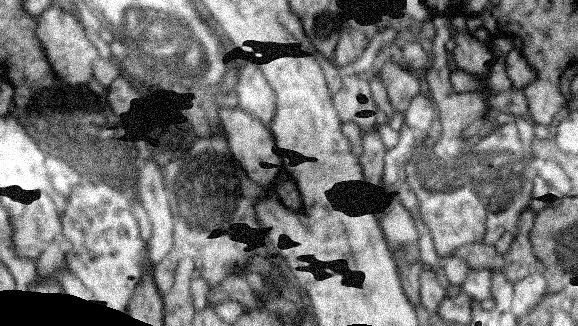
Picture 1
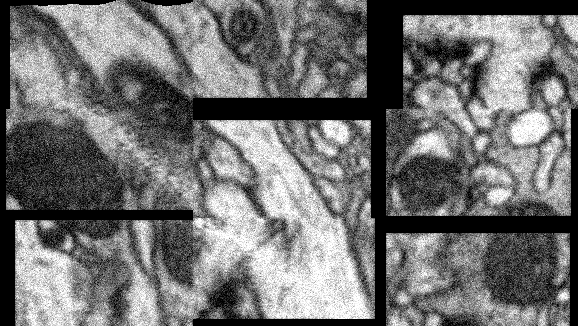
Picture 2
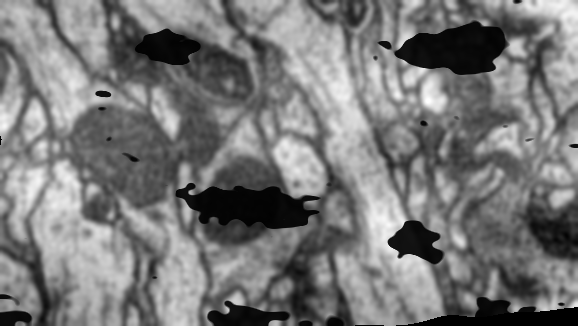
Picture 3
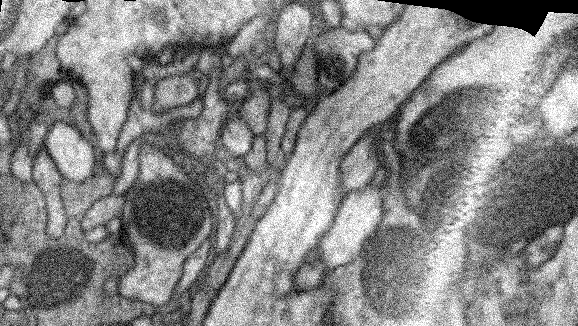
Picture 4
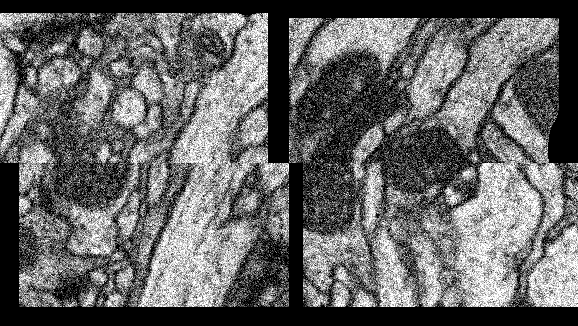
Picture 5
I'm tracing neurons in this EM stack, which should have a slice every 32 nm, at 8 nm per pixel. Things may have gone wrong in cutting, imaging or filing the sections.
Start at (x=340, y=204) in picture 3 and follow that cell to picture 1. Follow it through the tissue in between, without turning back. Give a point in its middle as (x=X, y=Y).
(x=288, y=195)

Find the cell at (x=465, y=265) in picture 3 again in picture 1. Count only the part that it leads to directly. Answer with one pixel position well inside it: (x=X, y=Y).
(x=429, y=291)

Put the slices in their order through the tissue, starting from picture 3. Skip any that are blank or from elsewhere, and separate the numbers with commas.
3, 2, 5, 4, 1

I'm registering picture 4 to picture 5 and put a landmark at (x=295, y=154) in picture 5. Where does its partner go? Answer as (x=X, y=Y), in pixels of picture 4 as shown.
(x=402, y=194)

